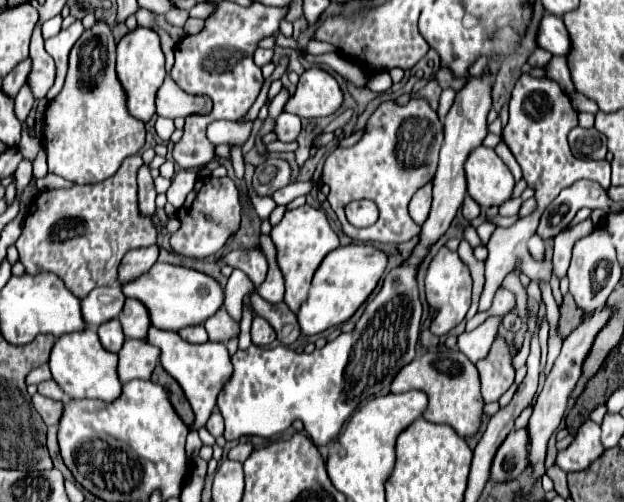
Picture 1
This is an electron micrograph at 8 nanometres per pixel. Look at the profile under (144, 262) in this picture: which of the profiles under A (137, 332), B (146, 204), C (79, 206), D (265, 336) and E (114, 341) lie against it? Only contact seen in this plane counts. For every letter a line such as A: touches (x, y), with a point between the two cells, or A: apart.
A: apart
B: apart
C: touches (125, 254)
D: apart
E: apart

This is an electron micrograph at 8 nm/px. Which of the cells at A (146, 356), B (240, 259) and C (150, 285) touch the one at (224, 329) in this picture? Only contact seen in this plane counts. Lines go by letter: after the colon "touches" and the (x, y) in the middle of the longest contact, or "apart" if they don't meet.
A: apart
B: apart
C: touches (211, 315)

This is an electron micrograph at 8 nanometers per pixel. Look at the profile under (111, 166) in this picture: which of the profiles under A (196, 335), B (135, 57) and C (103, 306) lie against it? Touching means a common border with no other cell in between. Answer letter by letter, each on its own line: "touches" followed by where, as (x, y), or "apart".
A: apart
B: touches (122, 89)
C: apart

